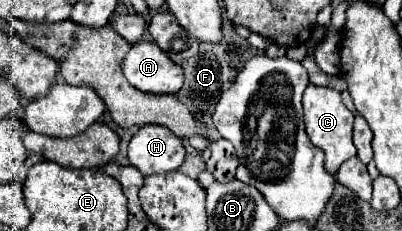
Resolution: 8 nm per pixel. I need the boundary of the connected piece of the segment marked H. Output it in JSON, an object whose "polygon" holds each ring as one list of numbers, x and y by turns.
{"polygon":[[144,125,128,145,128,159,144,177,168,173,184,163,184,145,168,127]]}

